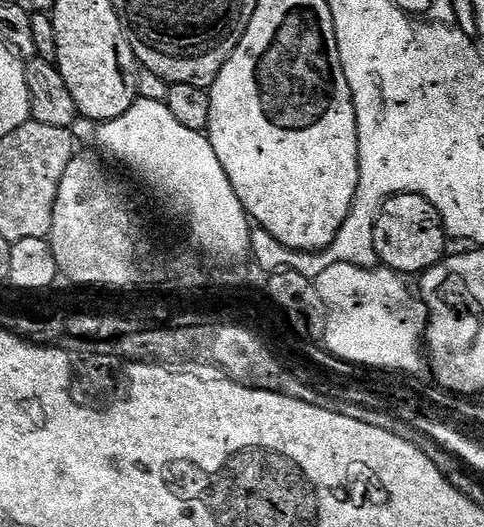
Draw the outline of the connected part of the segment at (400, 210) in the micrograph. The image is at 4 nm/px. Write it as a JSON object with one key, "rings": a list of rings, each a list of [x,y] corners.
{"rings":[[[397,193],[389,197],[374,224],[374,255],[385,268],[399,275],[427,273],[447,256],[448,234],[440,211],[426,197],[415,193]]]}

